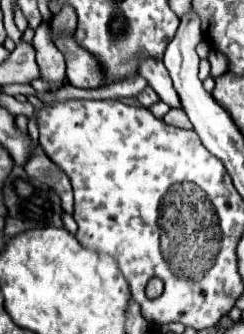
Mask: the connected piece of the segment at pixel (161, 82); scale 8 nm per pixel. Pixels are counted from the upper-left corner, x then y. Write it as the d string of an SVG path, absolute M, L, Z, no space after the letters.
M158 58L140 60L140 74L148 80L148 84L154 88L154 92L160 96L162 102L166 102L170 108L178 108L178 94L172 88L172 80L162 60Z

